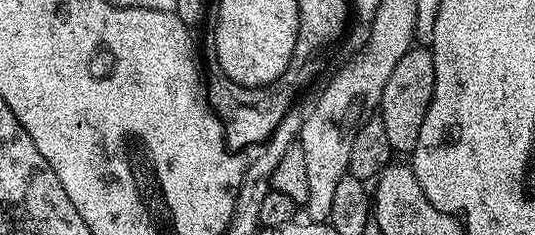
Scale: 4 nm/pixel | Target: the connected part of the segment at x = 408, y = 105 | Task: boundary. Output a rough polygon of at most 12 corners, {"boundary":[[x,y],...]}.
{"boundary":[[412,45],[389,75],[377,111],[396,155],[417,148],[435,65]]}

